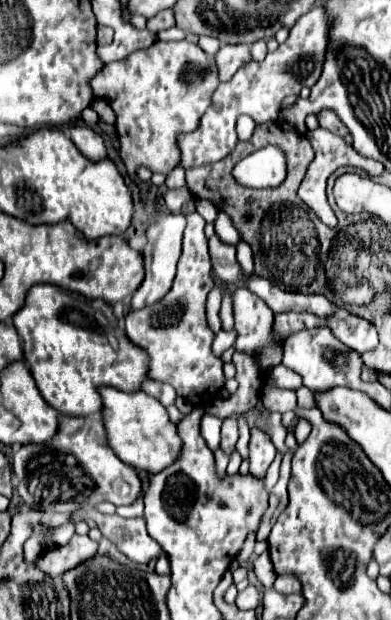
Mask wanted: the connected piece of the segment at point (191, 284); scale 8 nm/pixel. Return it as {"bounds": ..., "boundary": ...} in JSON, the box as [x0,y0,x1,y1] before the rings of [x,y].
{"bounds":[125,211,225,405],"boundary":[[[197,211],[185,213],[185,219],[187,227],[183,237],[183,255],[179,259],[173,287],[159,303],[129,311],[125,317],[125,329],[129,339],[149,353],[151,379],[171,383],[177,389],[179,397],[183,397],[191,405],[205,405],[211,403],[223,389],[225,373],[223,361],[211,351],[215,333],[209,329],[205,319],[205,299],[215,285],[211,277],[207,237],[203,233],[205,219]]]}

